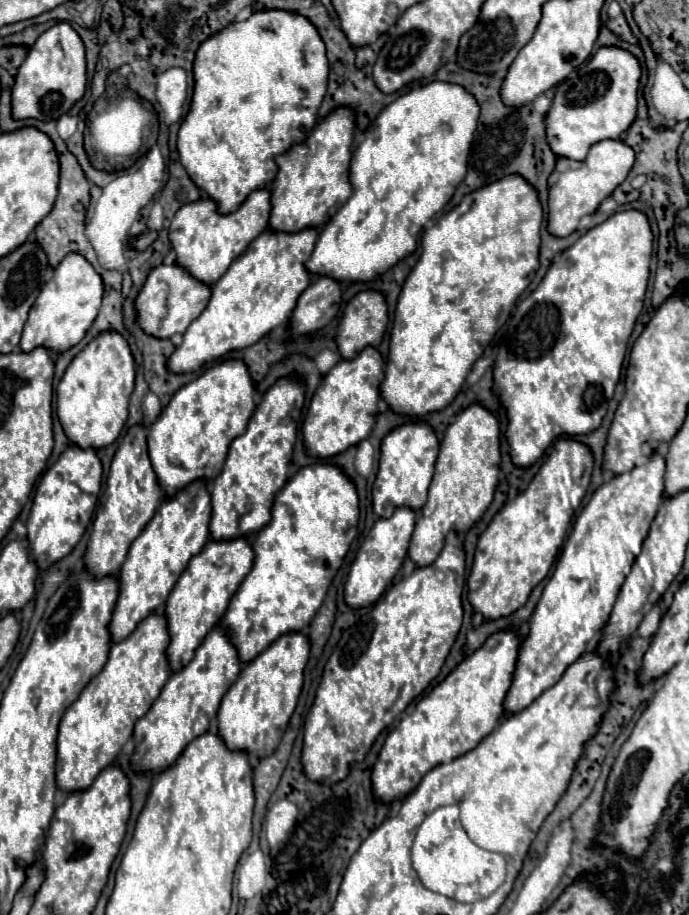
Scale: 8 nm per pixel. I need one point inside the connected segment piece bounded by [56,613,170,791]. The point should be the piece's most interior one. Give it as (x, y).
(94, 728)

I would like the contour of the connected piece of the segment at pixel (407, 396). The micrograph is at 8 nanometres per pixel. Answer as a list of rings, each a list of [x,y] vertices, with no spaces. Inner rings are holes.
[[[518,173],[504,177],[504,181],[492,181],[492,185],[484,185],[484,189],[476,189],[476,193],[468,193],[464,195],[464,199],[460,201],[458,207],[454,207],[452,211],[444,213],[442,217],[438,217],[436,221],[432,221],[432,225],[424,231],[422,235],[422,255],[416,263],[416,267],[412,269],[412,273],[408,275],[402,293],[398,297],[398,307],[396,307],[396,315],[394,315],[394,327],[390,333],[390,355],[388,355],[388,365],[386,365],[386,379],[380,385],[380,393],[386,399],[386,403],[390,405],[390,409],[398,411],[398,413],[406,413],[406,415],[426,415],[430,411],[440,411],[444,409],[460,391],[466,375],[470,373],[474,361],[482,355],[482,351],[486,349],[486,345],[492,341],[494,333],[508,321],[518,297],[524,293],[524,289],[530,285],[532,281],[532,273],[538,269],[538,257],[540,257],[540,227],[542,227],[542,219],[544,219],[544,211],[542,205],[536,197],[536,189],[532,189],[532,185],[528,185],[528,181],[524,181],[524,177],[520,177]]]

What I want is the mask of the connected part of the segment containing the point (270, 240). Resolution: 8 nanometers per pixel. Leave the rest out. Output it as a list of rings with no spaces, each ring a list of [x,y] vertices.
[[[314,227],[296,233],[266,229],[256,237],[248,251],[212,285],[208,307],[186,329],[182,343],[168,359],[168,369],[174,373],[196,371],[200,365],[220,359],[228,351],[254,345],[274,327],[290,321],[300,293],[304,293],[312,279],[312,273],[304,269],[304,261],[312,255],[316,237],[318,229]]]

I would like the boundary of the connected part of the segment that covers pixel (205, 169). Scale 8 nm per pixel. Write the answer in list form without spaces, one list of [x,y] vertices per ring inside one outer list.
[[[264,9],[220,29],[216,37],[208,37],[196,51],[192,73],[192,101],[178,131],[180,161],[190,179],[218,203],[220,213],[232,213],[244,203],[250,191],[274,181],[278,173],[274,157],[286,153],[292,143],[302,143],[312,131],[326,93],[326,47],[306,17],[282,9]]]

